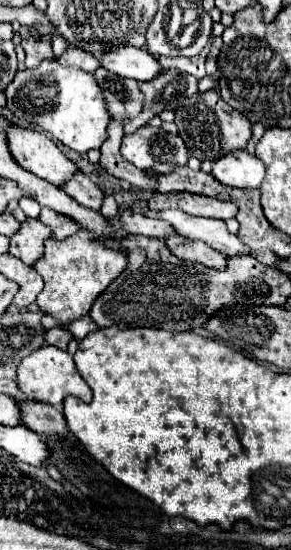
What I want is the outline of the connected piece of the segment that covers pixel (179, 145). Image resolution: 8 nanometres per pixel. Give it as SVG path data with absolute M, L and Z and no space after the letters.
M153 125L141 127L133 135L123 137L123 157L143 171L167 175L177 167L185 167L189 151L179 135L171 135Z

